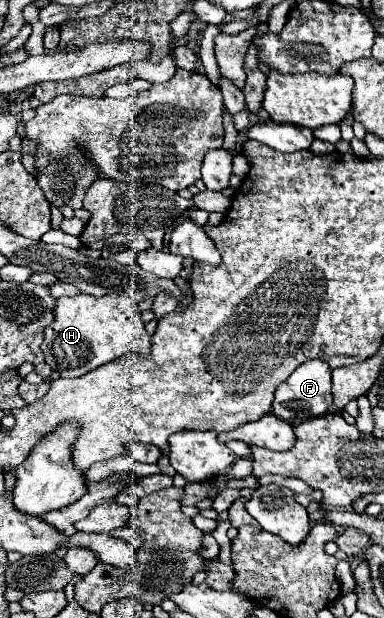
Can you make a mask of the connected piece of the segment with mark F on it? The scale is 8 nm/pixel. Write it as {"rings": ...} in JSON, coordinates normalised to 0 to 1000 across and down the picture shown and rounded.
{"rings":[[[805,583],[805,586],[784,589],[753,608],[753,615],[737,625],[721,628],[716,647],[711,647],[711,667],[732,680],[773,689],[789,680],[805,680],[810,673],[841,673],[857,663],[862,654],[867,654],[867,644],[862,644],[862,595],[852,592],[852,586]]]}

